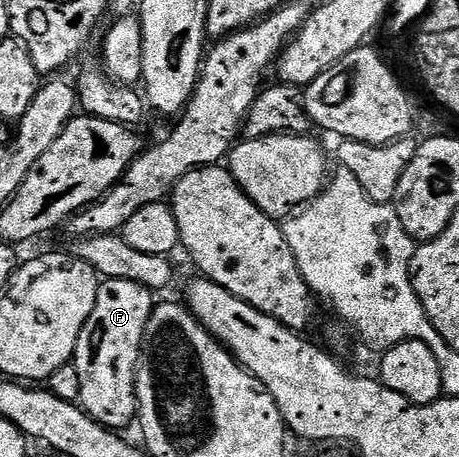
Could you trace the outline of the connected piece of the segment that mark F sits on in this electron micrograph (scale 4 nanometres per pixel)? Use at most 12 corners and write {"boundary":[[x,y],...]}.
{"boundary":[[102,281],[71,365],[80,407],[134,425],[154,291]]}

